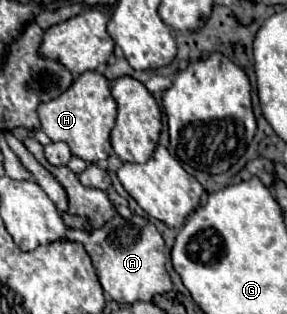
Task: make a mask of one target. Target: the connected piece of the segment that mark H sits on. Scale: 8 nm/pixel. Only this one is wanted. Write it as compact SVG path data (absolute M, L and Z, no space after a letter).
M85 72L71 84L71 90L67 94L61 94L59 98L45 102L37 108L41 130L53 140L53 142L67 142L71 148L71 154L85 160L87 164L97 164L107 160L111 152L109 134L115 126L115 114L117 106L111 98L109 82L105 76L97 72Z

